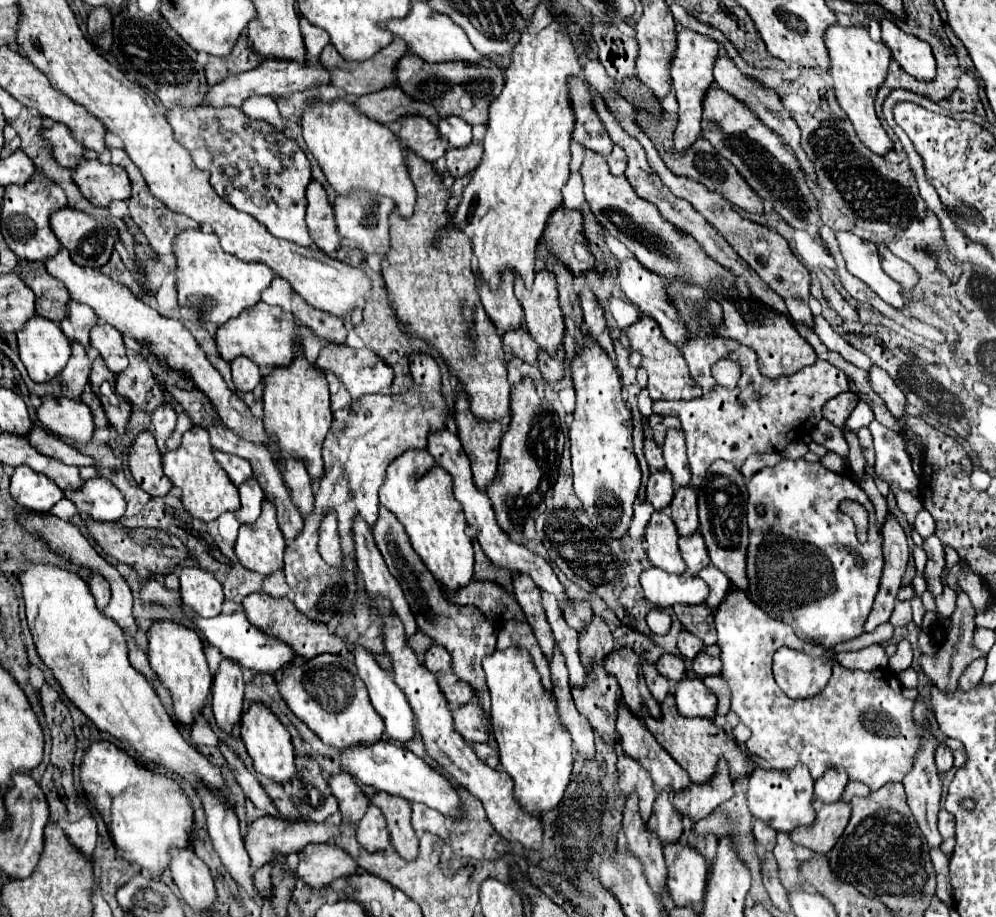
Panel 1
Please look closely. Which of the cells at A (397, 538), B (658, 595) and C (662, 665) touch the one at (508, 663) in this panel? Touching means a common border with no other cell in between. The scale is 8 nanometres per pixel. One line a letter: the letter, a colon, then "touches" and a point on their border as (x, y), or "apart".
A: touches (483, 668)
B: apart
C: apart

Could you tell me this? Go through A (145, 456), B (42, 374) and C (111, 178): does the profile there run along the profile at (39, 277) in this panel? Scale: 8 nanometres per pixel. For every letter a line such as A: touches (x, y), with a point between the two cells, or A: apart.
A: apart
B: touches (47, 318)
C: apart

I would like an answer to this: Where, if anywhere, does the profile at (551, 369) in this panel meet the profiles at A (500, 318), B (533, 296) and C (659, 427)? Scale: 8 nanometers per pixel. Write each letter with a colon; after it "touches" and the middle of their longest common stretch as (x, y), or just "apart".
A: apart
B: touches (548, 352)
C: apart

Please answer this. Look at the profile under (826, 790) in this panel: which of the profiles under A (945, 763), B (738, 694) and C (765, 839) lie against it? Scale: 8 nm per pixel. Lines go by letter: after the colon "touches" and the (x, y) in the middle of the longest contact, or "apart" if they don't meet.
A: apart
B: touches (837, 766)
C: apart

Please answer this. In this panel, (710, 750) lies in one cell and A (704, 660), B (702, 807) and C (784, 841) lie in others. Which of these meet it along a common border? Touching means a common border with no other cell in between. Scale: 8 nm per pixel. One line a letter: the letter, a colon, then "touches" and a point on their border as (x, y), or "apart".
A: apart
B: touches (715, 771)
C: apart

